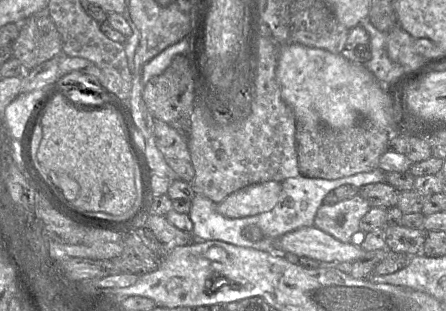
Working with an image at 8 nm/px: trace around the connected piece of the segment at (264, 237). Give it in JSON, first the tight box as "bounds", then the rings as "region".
{"bounds":[188,168,385,252],"region":[[[379,168],[371,172],[357,173],[335,180],[309,178],[300,174],[281,182],[282,188],[279,201],[272,210],[244,218],[226,218],[222,216],[216,211],[217,204],[204,195],[195,193],[188,214],[193,224],[192,235],[195,240],[221,241],[239,247],[278,252],[277,240],[280,237],[297,229],[314,225],[317,210],[323,204],[323,198],[328,192],[342,185],[360,188],[367,184],[383,182],[384,179],[385,172]]]}

